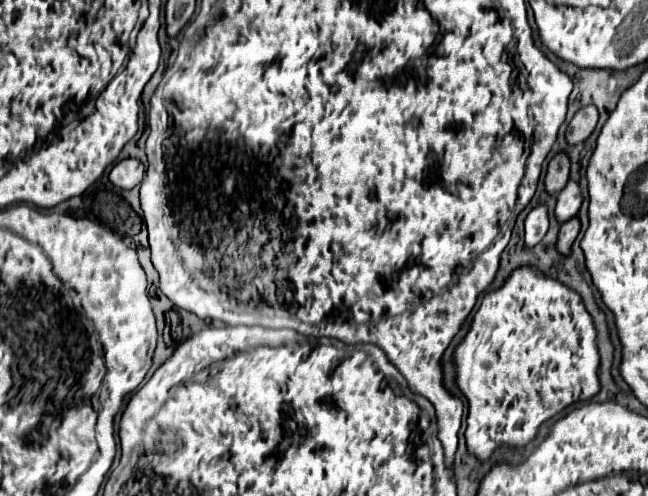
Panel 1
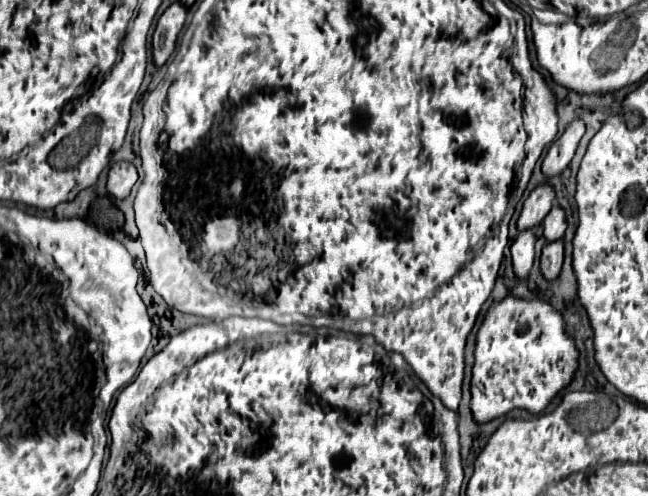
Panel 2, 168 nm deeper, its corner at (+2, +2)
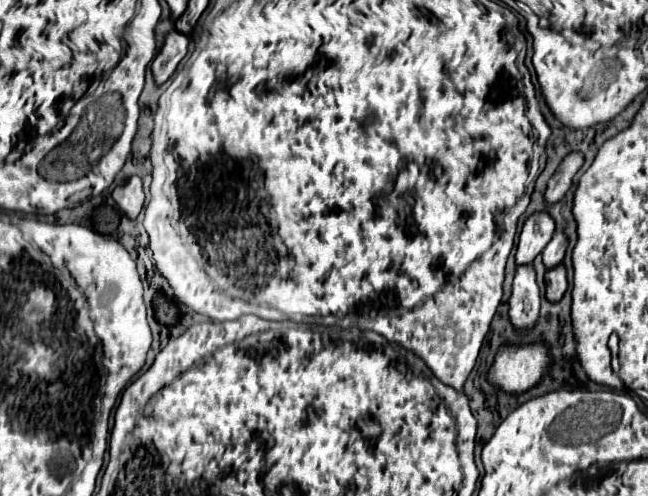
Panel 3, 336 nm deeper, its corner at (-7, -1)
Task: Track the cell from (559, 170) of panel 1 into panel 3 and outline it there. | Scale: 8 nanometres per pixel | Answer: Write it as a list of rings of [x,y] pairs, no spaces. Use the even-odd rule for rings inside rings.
[[[548,211],[532,213],[522,227],[520,243],[516,251],[516,265],[532,263],[534,257],[548,245],[556,229],[556,223]]]

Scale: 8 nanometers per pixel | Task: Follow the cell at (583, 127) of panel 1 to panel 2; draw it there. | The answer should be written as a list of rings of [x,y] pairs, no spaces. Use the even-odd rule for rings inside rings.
[[[573,120],[567,126],[565,134],[551,144],[551,148],[541,164],[541,170],[545,176],[557,176],[569,166],[569,162],[575,156],[575,150],[577,150],[577,144],[579,144],[583,132],[585,132],[585,124],[581,120]]]

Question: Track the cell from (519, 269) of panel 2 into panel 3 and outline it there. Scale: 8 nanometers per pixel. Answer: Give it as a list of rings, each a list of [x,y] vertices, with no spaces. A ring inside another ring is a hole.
[[[532,263],[518,267],[512,297],[510,297],[510,321],[518,329],[530,329],[538,319],[540,289],[536,283],[536,269]]]

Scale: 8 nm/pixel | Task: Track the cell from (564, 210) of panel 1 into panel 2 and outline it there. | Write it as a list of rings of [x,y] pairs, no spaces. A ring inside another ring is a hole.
[[[553,206],[551,212],[547,214],[547,218],[543,220],[543,236],[547,242],[555,242],[561,240],[565,234],[567,222],[565,222],[565,212],[559,206]]]

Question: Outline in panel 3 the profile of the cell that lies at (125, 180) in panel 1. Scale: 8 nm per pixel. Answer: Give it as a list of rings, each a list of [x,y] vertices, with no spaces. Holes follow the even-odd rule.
[[[138,175],[128,177],[122,185],[118,185],[112,191],[114,201],[118,203],[118,207],[130,217],[138,217],[138,213],[142,211],[142,203],[144,203],[144,191],[142,191],[142,179]]]

